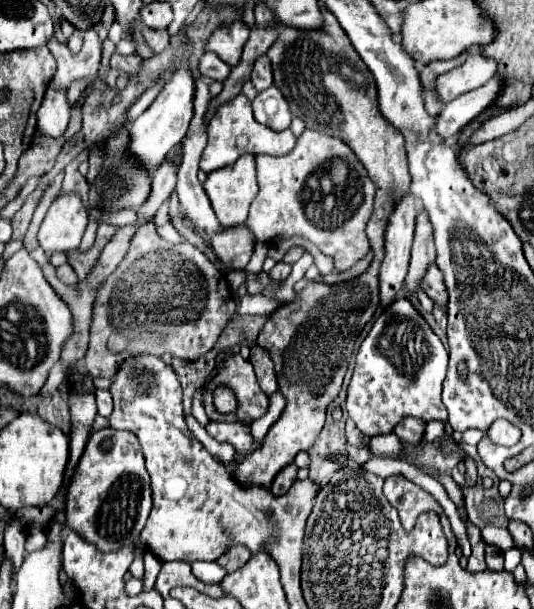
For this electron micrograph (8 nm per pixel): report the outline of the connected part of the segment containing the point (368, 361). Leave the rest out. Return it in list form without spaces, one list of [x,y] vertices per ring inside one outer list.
[[[408,297],[380,307],[372,329],[356,353],[354,375],[348,385],[346,411],[356,427],[368,435],[386,435],[404,417],[448,423],[448,411],[442,405],[442,381],[446,377],[448,351],[424,317],[414,309]]]

